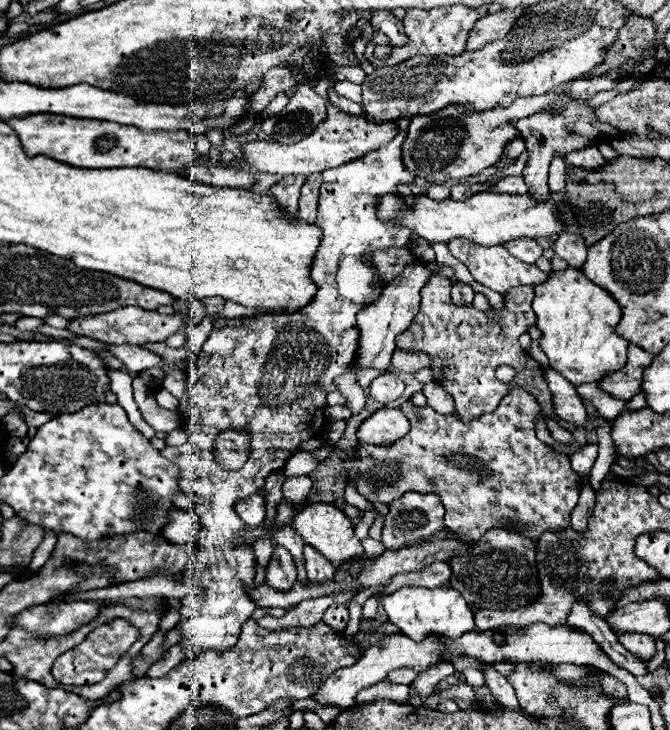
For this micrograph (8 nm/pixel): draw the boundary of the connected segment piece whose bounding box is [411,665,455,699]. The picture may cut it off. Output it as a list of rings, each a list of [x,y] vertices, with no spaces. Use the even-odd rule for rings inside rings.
[[[441,665],[441,669],[433,669],[433,673],[425,673],[425,677],[417,677],[413,683],[415,687],[411,687],[411,695],[419,695],[421,699],[427,699],[427,695],[433,693],[435,685],[441,679],[453,675],[453,671],[455,671],[453,665]]]

